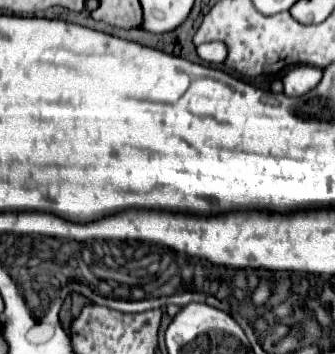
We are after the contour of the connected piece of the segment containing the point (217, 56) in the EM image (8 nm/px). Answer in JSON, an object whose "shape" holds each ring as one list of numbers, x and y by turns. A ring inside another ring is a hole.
{"shape":[[211,41,211,43,203,43,197,47,197,53,203,61,207,63,223,63,227,59,227,45,221,41]]}

